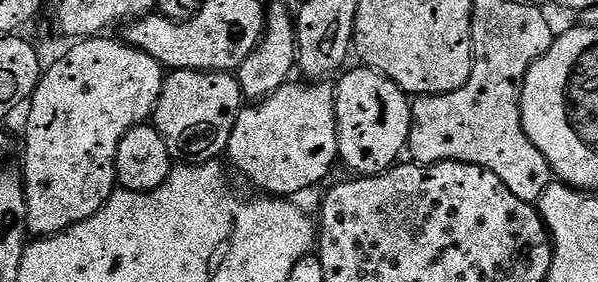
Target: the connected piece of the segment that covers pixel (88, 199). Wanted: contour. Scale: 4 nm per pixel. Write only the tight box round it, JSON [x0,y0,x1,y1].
[21,35,165,238]

